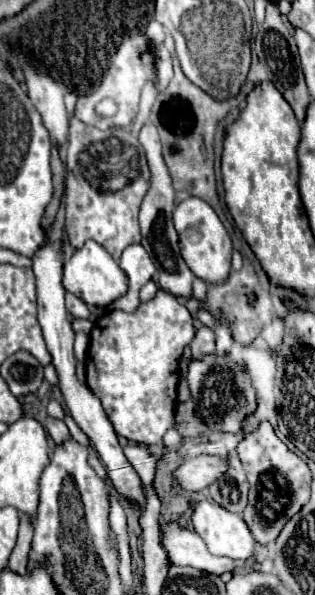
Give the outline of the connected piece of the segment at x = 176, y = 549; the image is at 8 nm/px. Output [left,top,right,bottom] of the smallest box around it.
[160,521,234,575]

